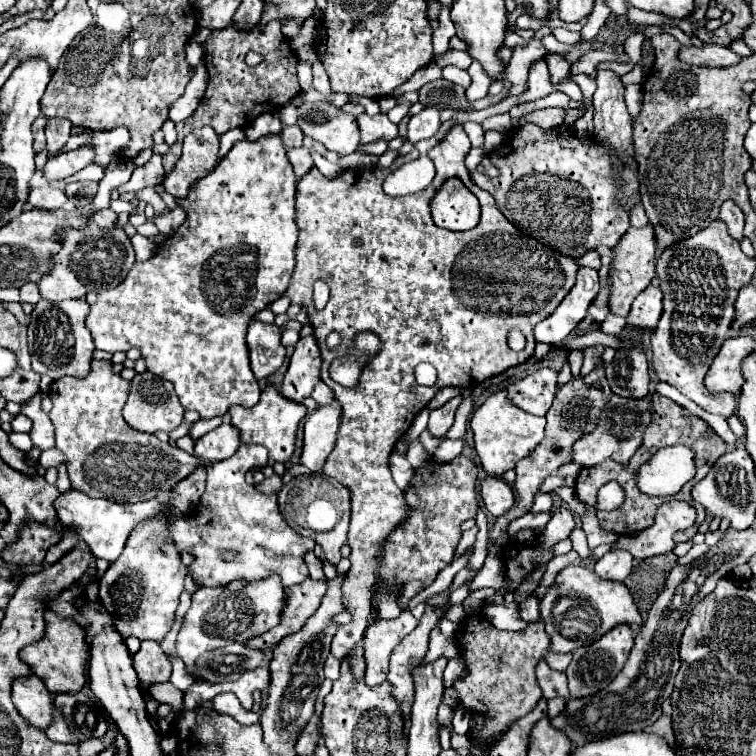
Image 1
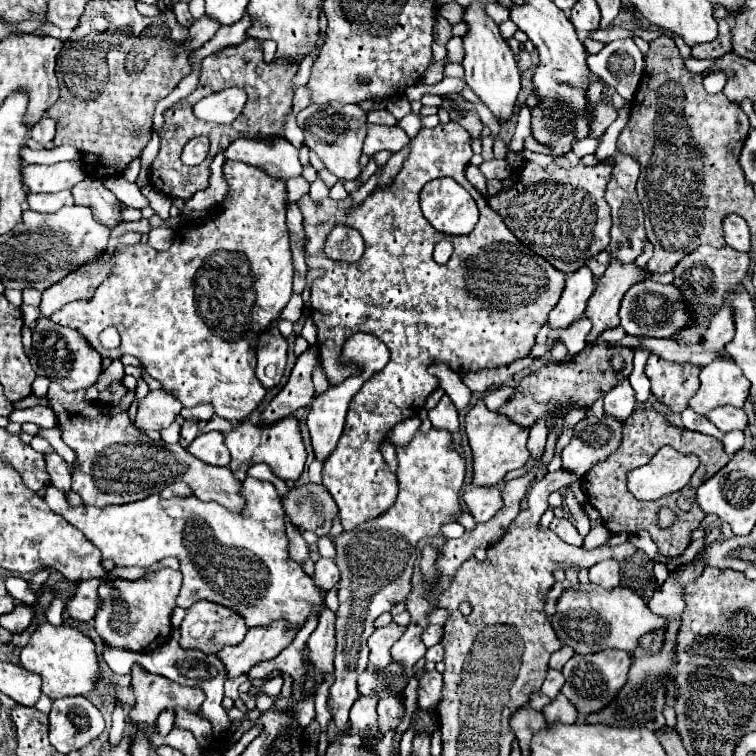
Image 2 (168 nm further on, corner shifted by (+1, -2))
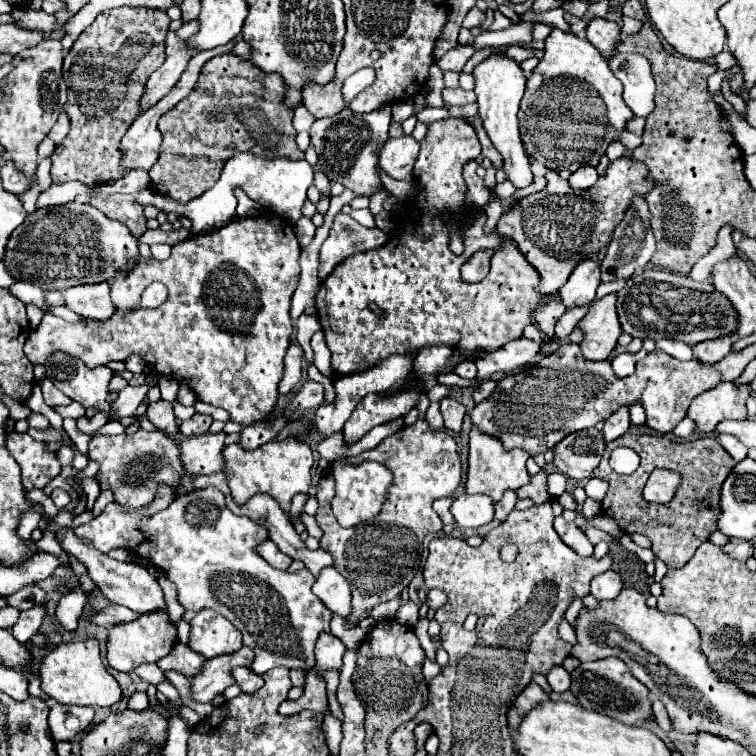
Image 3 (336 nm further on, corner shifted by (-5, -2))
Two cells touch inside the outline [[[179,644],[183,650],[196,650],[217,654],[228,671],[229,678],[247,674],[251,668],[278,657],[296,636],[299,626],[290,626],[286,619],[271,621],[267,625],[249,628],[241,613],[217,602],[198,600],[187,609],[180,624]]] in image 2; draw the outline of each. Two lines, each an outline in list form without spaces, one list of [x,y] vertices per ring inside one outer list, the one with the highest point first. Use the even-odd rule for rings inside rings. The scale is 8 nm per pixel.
[[[198,600],[192,604],[187,609],[186,616],[179,628],[179,644],[183,650],[196,650],[208,654],[217,654],[227,645],[240,644],[244,641],[249,629],[241,613],[208,600]]]
[[[286,619],[249,628],[244,641],[227,645],[217,653],[228,671],[229,678],[247,674],[251,668],[278,657],[296,636],[299,626],[290,626]]]

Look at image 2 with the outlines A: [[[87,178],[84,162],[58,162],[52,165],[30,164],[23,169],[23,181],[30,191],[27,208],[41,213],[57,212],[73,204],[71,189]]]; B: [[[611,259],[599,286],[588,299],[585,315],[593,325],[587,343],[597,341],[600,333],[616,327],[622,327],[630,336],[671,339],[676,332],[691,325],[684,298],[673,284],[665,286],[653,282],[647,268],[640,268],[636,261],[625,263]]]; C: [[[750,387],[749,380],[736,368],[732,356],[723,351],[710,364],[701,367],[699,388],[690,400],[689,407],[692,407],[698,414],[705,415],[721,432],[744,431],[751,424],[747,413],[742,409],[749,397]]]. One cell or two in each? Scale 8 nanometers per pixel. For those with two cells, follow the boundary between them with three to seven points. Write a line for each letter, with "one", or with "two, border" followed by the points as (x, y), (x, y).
A: two, border (70, 189), (66, 188), (52, 192), (30, 192)
B: two, border (649, 277), (636, 283), (623, 296), (618, 311), (619, 326)
C: two, border (741, 408), (730, 404), (720, 404), (704, 414)

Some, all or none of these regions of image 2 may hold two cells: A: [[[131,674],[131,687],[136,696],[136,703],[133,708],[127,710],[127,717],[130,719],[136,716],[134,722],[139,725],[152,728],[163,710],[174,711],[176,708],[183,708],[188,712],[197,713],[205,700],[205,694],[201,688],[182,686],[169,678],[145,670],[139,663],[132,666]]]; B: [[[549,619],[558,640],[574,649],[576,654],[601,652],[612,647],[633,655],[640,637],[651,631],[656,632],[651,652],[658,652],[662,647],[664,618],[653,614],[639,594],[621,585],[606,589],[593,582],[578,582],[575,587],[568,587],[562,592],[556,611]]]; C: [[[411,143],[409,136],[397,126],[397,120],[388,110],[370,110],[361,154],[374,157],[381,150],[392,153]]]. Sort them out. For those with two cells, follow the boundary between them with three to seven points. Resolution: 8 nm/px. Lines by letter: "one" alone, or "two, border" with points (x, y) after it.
A: one
B: one
C: two, border (367, 123), (379, 122), (386, 125), (396, 125)

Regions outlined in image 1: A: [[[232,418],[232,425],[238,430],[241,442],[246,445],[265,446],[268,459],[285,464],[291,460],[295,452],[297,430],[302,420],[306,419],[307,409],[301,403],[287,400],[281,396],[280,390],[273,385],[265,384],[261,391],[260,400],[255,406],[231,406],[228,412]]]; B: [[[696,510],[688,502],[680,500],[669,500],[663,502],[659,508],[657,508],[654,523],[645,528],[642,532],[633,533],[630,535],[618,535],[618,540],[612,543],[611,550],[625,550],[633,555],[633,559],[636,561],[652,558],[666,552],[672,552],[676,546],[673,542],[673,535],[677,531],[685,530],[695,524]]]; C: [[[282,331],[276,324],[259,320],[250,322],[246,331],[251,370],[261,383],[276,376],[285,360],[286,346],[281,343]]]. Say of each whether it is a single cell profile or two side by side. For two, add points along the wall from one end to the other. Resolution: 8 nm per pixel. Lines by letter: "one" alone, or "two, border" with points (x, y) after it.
A: one
B: one
C: one

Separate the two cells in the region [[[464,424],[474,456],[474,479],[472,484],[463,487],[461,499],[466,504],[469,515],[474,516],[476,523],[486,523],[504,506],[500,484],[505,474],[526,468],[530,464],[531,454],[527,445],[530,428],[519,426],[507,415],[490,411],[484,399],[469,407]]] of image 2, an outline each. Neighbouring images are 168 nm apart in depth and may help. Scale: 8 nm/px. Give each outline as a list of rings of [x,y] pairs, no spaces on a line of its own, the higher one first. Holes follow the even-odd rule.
[[[484,399],[478,400],[476,404],[469,407],[464,424],[474,456],[474,485],[483,487],[500,485],[506,473],[526,468],[530,464],[531,454],[527,445],[530,428],[519,426],[507,415],[490,411]]]
[[[473,483],[463,487],[461,499],[469,515],[476,523],[486,523],[504,506],[501,486],[476,486]]]

